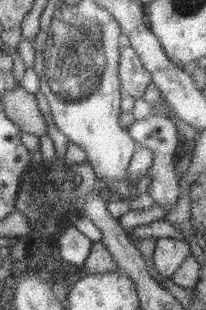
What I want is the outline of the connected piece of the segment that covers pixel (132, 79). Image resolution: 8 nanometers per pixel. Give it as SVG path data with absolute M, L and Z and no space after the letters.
M130 45L119 47L118 75L122 97L141 98L147 85L152 82L150 73L143 68L141 59Z

